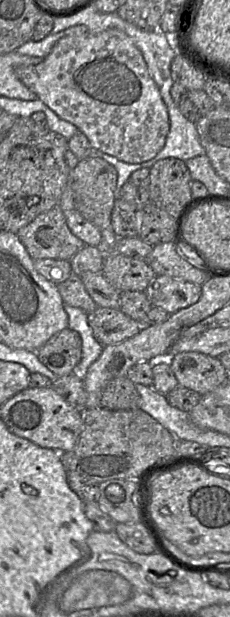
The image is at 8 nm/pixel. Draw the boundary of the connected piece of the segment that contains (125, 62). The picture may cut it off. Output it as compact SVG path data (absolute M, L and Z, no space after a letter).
M109 28L101 32L87 31L86 33L82 33L80 35L65 36L55 43L50 53L43 58L41 63L29 66L18 66L16 68L16 76L27 88L37 95L38 99L45 103L61 119L72 123L81 132L83 132L93 149L114 156L120 161L138 164L154 158L165 145L166 138L170 130L170 120L167 106L162 99L157 84L149 74L141 51L125 32L117 28Z

